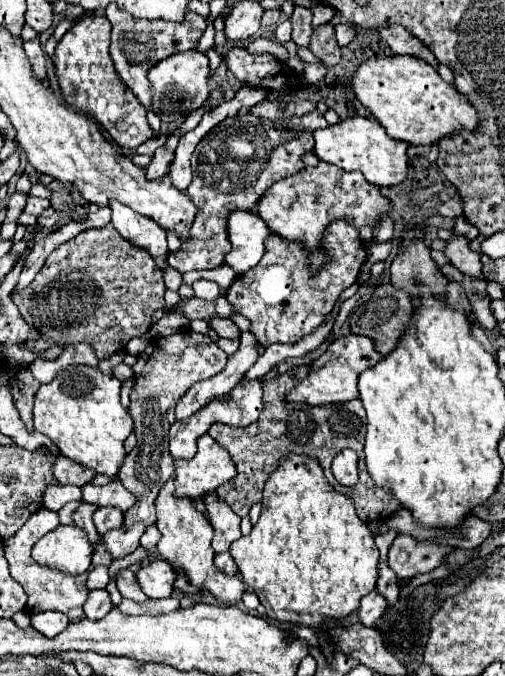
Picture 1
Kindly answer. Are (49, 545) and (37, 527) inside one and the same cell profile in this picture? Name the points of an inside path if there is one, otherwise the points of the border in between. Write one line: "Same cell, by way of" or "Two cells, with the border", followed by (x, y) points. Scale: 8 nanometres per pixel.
Two cells, with the border (60, 524), (59, 527), (49, 531), (49, 533), (35, 543), (32, 550), (33, 559), (45, 567), (66, 571), (71, 575), (80, 575), (87, 572)

